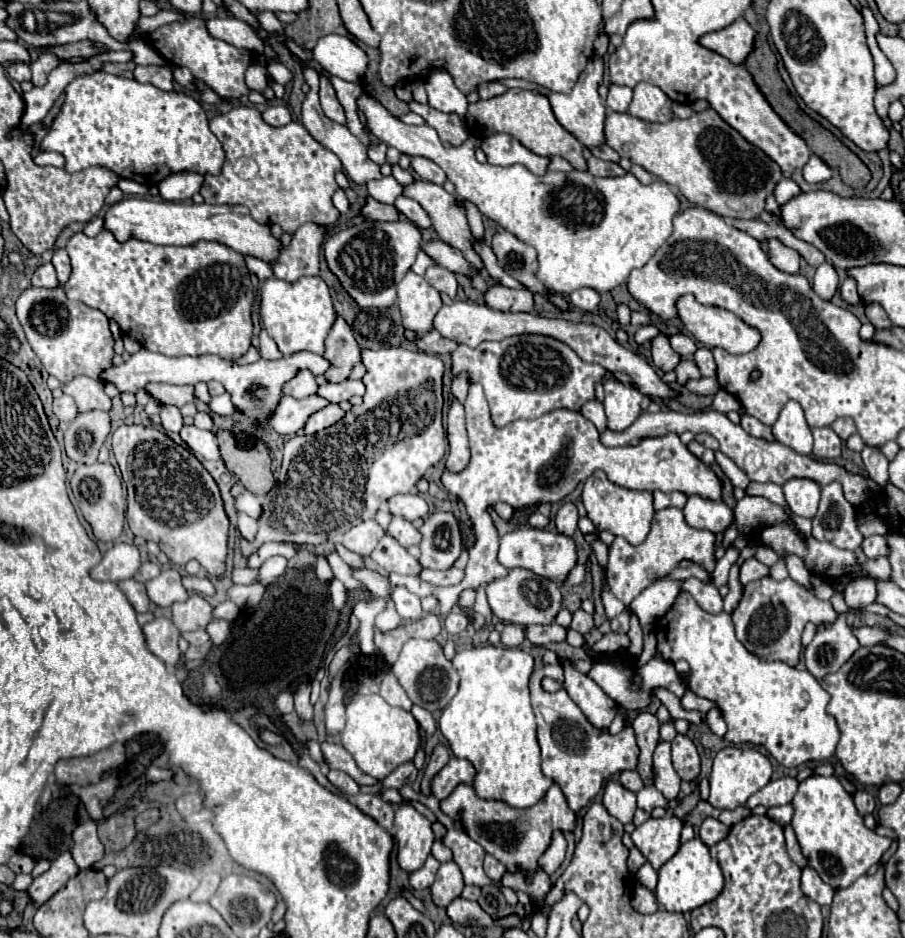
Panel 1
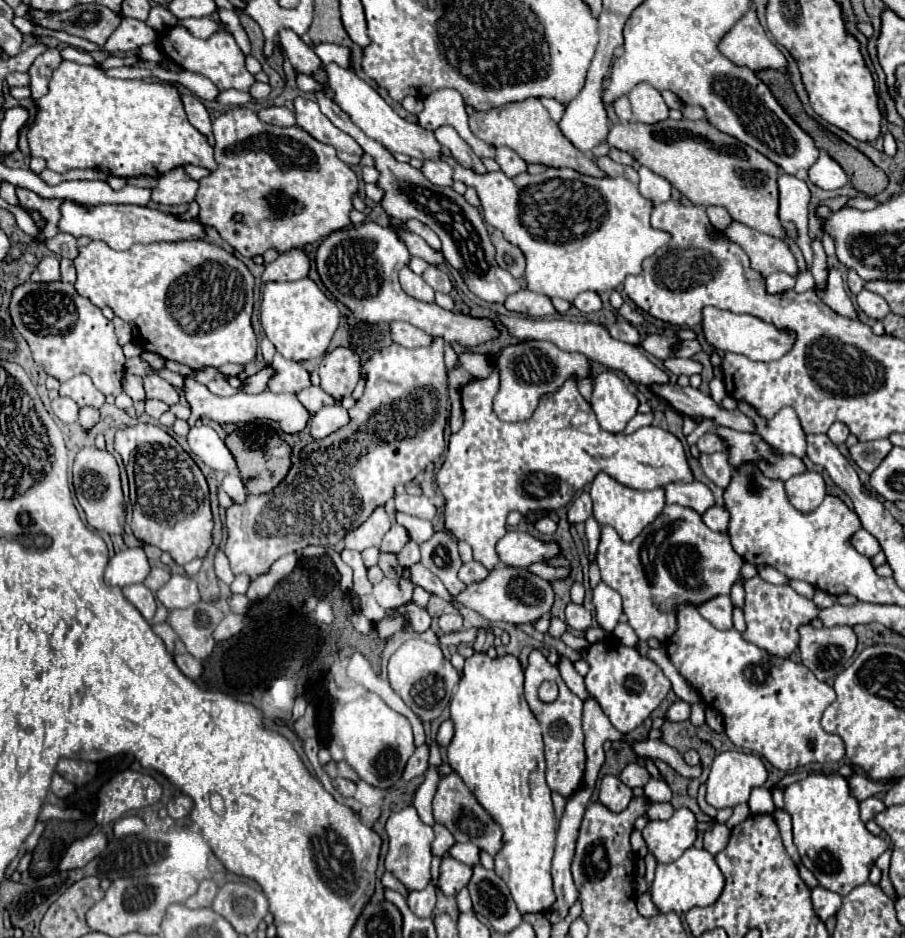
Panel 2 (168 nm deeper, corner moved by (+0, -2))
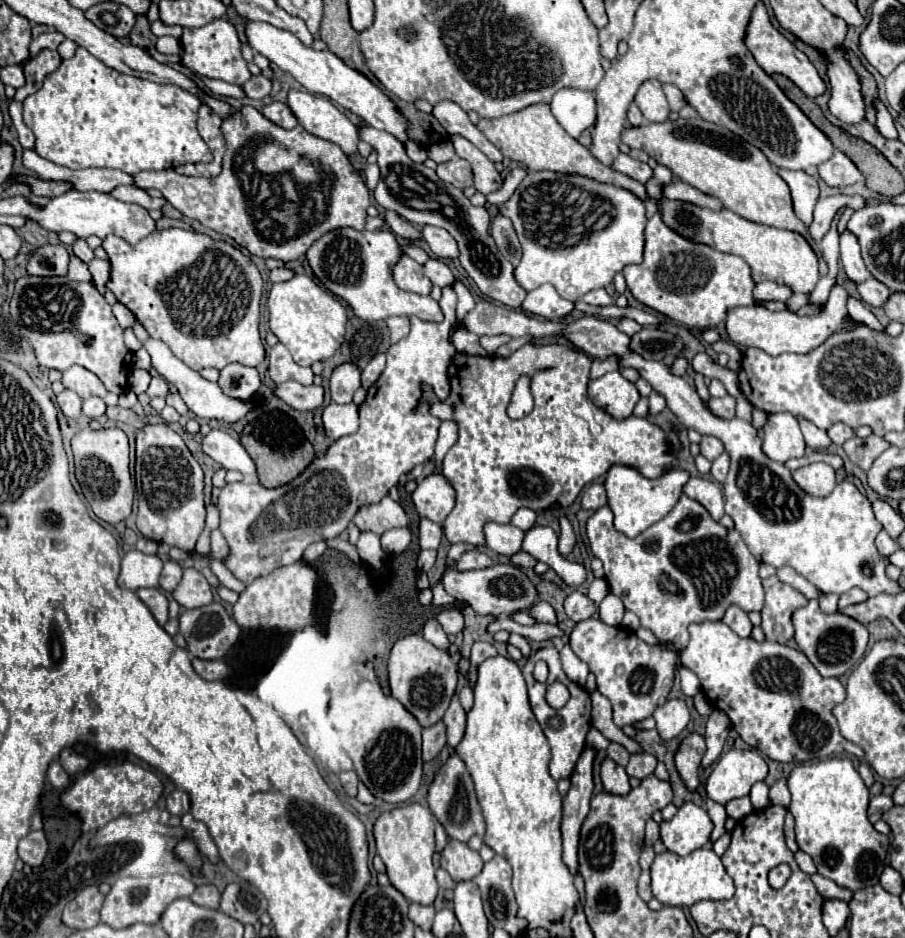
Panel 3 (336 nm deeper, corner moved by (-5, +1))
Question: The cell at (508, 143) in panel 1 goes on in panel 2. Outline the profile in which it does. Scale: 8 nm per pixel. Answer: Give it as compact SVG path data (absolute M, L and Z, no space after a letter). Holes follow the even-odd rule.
M498 148L496 150L496 162L500 164L500 170L508 176L514 178L522 172L526 172L526 162L510 148Z

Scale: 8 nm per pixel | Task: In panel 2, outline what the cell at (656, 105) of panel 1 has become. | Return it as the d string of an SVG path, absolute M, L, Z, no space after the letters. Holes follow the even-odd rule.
M638 84L628 98L630 98L632 114L636 122L656 124L668 118L668 106L664 104L660 92L654 86Z

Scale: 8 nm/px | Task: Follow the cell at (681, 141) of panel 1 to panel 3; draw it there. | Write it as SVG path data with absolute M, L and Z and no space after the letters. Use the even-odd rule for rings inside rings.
M677 119L663 123L647 123L641 127L629 127L621 133L621 141L631 149L641 149L649 153L659 165L673 171L675 177L689 183L691 187L703 191L705 195L717 197L725 209L761 225L797 231L806 238L819 260L819 273L828 274L828 266L816 243L811 239L805 225L795 217L791 207L791 195L787 183L781 179L777 169L773 171L765 153L733 131L709 123L703 119Z

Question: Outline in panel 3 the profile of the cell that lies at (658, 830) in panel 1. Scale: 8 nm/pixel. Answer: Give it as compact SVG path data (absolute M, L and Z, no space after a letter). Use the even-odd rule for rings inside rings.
M693 801L679 807L671 821L661 821L661 841L677 855L689 855L691 851L707 845L713 823L707 811Z

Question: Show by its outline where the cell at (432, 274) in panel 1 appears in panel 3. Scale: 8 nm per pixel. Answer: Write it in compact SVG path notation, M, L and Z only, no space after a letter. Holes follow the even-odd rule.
M431 257L423 265L423 273L433 281L433 285L439 285L439 287L451 287L455 281L451 269L441 259L435 259L435 257Z

